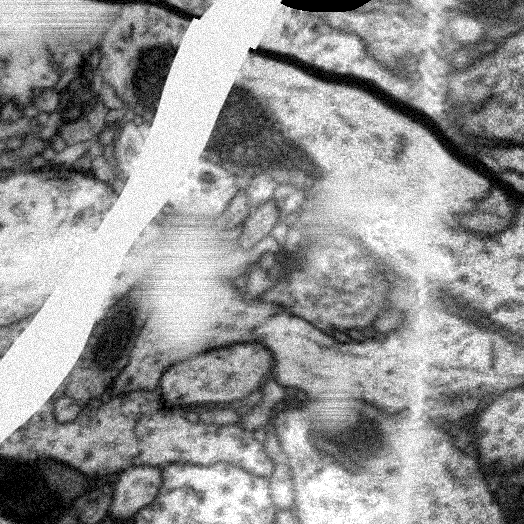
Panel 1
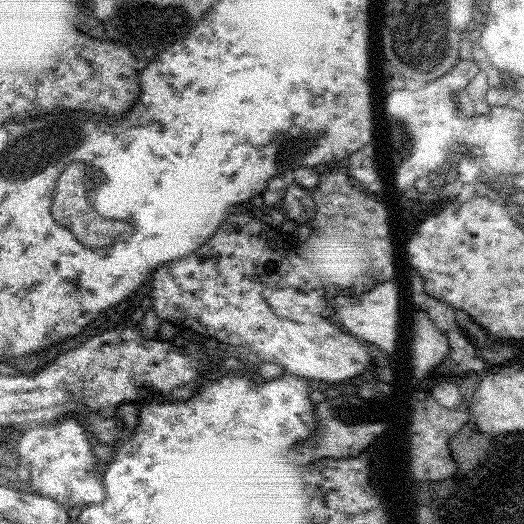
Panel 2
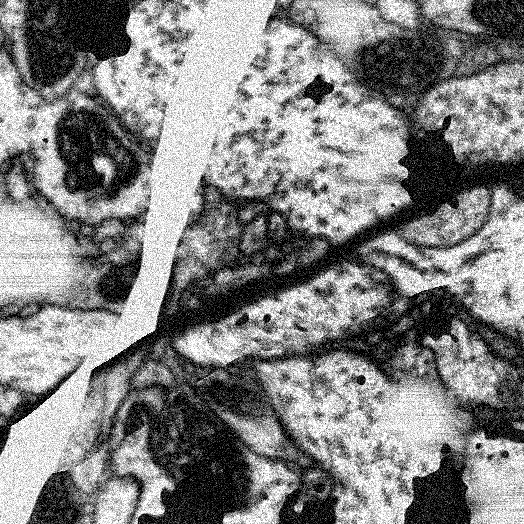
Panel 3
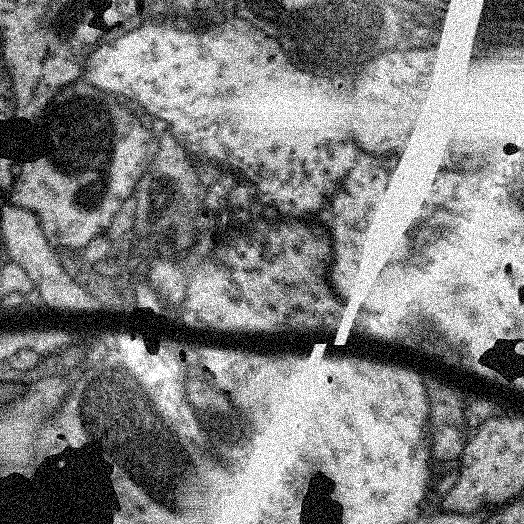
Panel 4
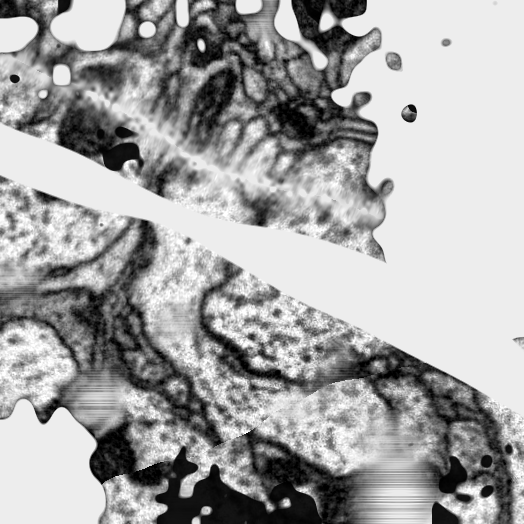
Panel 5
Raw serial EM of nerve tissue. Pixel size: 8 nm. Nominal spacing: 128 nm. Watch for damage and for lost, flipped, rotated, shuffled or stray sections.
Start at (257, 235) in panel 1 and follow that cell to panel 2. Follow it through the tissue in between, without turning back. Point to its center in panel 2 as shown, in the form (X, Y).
(297, 206)

